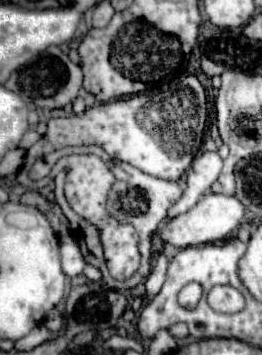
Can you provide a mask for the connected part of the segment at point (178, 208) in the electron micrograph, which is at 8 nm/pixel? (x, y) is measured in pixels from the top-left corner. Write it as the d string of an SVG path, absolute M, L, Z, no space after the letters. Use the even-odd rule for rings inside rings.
M218 152L198 154L186 172L186 190L182 192L180 200L168 210L167 216L172 218L190 210L198 202L198 198L210 190L220 170L222 170L222 158L218 156Z

